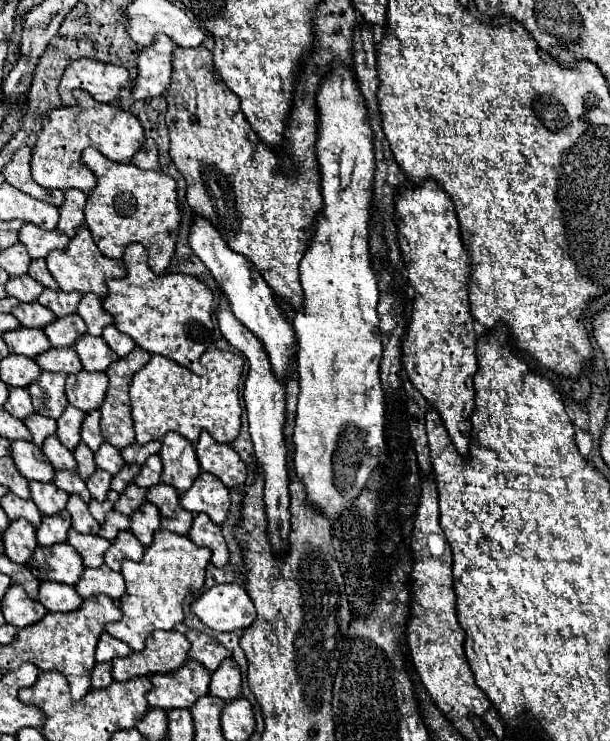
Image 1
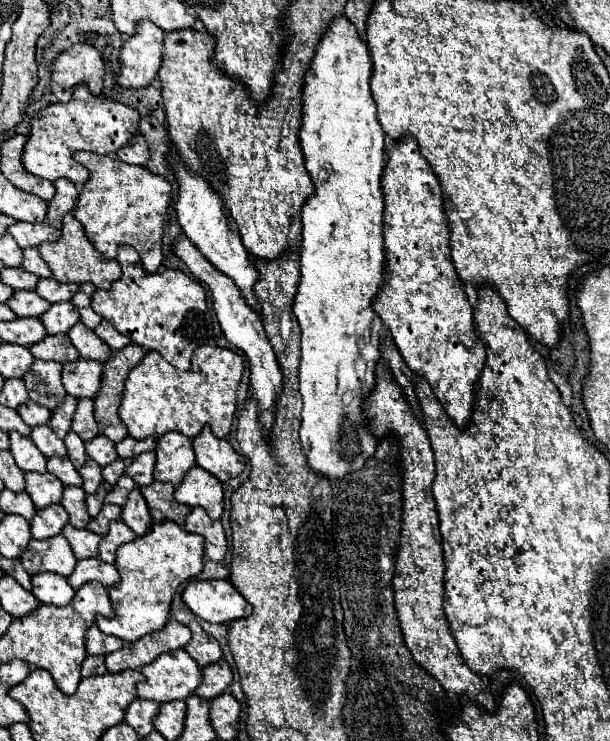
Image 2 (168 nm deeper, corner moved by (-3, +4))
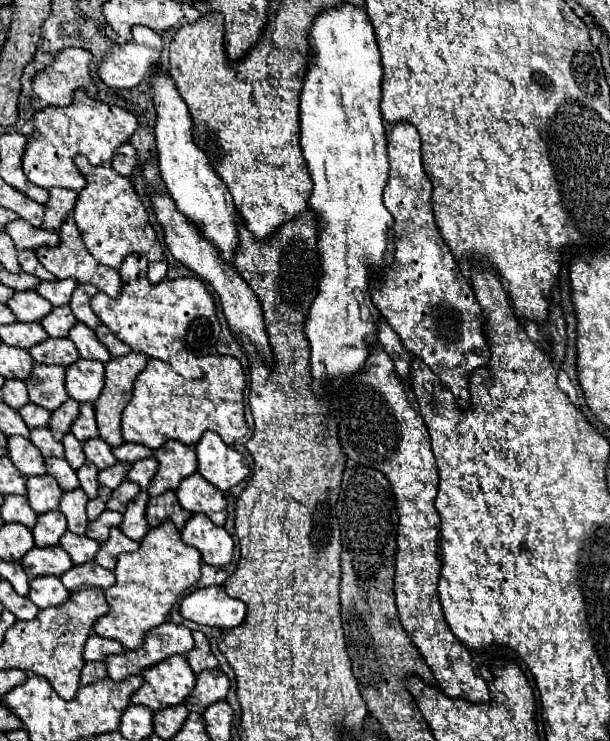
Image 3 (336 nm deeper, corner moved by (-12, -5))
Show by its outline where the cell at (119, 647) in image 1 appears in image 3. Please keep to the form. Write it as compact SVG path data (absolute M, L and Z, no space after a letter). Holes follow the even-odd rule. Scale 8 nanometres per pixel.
M92 634L84 646L84 660L86 662L94 662L94 660L106 660L108 656L112 654L122 654L124 648L118 640L112 640L112 638L102 638L102 636L96 636Z

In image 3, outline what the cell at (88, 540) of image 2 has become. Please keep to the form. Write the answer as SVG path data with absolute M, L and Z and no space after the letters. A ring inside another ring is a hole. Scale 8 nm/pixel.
M66 532L60 538L60 546L68 552L68 556L72 558L74 564L86 564L92 562L100 544L88 536L76 536L72 532Z

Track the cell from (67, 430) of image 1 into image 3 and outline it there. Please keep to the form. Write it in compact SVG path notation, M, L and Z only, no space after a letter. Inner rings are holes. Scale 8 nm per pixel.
M68 398L68 400L66 400L60 408L56 408L56 410L52 412L52 416L50 416L48 428L50 428L52 436L54 436L56 440L62 440L62 436L70 430L72 422L78 418L78 414L80 414L80 404L78 404L76 400Z

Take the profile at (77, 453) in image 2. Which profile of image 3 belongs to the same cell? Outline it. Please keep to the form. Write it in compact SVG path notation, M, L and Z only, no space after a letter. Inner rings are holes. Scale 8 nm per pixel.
M68 432L64 436L62 444L64 444L64 452L66 452L64 458L68 460L68 464L72 466L72 470L78 470L84 464L84 460L86 460L86 456L82 452L82 444L72 436L72 432Z

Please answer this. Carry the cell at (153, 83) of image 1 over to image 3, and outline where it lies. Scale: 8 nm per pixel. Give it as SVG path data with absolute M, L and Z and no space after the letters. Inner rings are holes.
M136 26L132 28L132 40L124 44L114 44L114 48L108 50L106 58L98 66L98 76L104 84L112 88L134 88L138 82L152 76L152 72L160 64L160 54L162 54L162 38L152 28Z

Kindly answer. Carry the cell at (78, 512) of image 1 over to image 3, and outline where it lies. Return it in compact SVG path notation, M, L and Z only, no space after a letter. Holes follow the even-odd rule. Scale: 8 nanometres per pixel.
M76 488L72 492L64 492L60 498L60 512L68 520L68 530L74 534L84 534L88 518L86 518L86 502L88 496L84 496L82 488Z

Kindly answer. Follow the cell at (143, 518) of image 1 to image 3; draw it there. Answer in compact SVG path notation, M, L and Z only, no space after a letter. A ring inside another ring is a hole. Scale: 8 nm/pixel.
M146 492L136 494L128 502L128 508L124 512L124 520L120 524L120 530L136 542L140 542L150 528L148 522L146 522L146 504L148 504L148 494Z

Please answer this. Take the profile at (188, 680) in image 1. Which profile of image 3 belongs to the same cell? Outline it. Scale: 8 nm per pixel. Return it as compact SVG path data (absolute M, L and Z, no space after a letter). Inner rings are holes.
M172 656L158 666L140 672L144 684L132 694L134 704L142 704L150 710L182 704L196 684L196 674L184 656Z

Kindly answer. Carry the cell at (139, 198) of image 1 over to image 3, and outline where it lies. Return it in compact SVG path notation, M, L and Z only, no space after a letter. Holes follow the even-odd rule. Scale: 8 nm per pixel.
M74 156L74 164L86 178L86 186L78 192L74 206L74 220L82 234L88 252L104 266L118 268L128 254L142 254L148 258L148 280L152 284L166 276L166 256L156 238L154 228L148 222L148 212L138 198L128 178L114 172L110 166L92 166L84 156Z

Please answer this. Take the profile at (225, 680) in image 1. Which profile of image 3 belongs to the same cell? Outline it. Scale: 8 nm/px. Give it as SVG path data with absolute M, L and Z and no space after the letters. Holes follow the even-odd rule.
M204 670L198 674L196 678L196 686L190 692L190 696L186 696L184 706L190 712L204 712L208 704L214 704L218 700L224 700L230 688L230 680L226 678L226 674L222 670Z

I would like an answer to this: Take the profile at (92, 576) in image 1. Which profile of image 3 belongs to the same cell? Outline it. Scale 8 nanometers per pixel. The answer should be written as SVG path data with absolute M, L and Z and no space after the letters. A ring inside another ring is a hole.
M88 562L88 564L72 566L68 572L64 572L64 576L60 576L60 580L68 590L76 590L82 584L90 584L90 586L98 586L98 588L110 588L110 586L114 586L116 576L112 570L100 568L96 562Z

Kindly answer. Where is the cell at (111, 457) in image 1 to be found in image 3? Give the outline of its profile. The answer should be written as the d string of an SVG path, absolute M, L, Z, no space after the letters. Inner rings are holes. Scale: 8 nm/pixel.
M94 438L94 440L86 440L82 444L82 450L86 454L86 458L98 468L98 470L104 470L104 468L110 468L114 466L118 460L114 458L112 454L112 448L102 440L102 438Z

